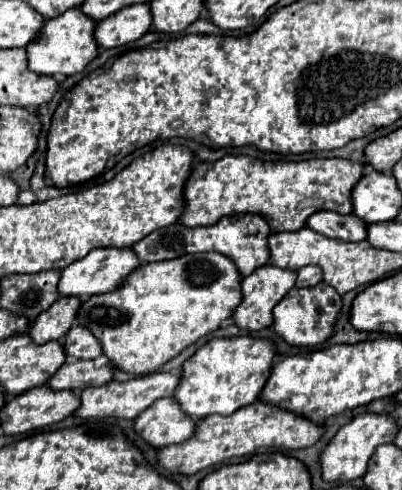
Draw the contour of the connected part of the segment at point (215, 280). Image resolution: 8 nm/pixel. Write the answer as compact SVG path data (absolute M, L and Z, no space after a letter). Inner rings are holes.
M214 251L144 263L118 291L88 297L76 321L94 333L112 365L126 373L146 375L230 319L242 303L240 283L238 267Z

